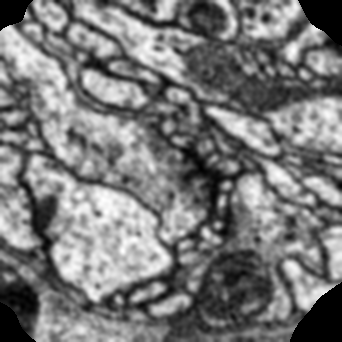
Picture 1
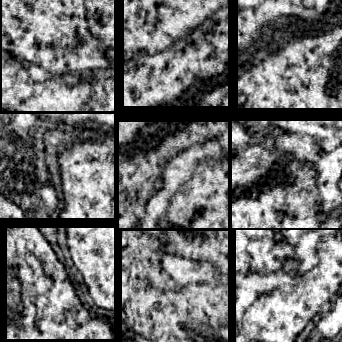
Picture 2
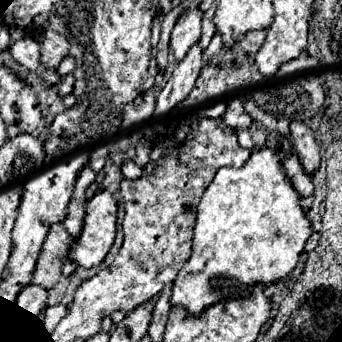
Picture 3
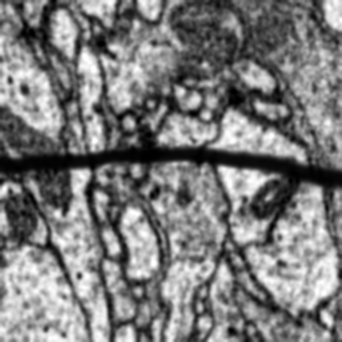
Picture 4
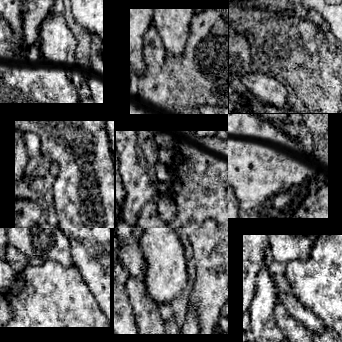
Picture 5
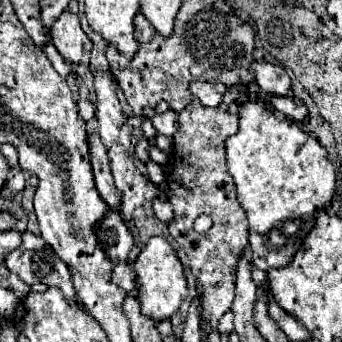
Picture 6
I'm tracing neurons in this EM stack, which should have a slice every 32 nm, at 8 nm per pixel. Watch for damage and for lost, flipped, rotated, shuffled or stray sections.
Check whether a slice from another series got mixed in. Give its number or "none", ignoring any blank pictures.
2

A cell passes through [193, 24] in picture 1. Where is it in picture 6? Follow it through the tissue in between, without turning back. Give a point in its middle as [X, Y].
[35, 262]

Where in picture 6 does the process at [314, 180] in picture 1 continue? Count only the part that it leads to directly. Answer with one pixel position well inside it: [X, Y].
[67, 35]

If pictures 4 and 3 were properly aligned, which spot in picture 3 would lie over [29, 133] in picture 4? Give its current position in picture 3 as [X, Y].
[103, 82]

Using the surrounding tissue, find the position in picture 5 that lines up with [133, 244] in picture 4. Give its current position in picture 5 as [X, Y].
[159, 258]

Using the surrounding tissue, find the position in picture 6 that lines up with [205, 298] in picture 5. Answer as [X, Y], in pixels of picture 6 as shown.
[204, 311]

